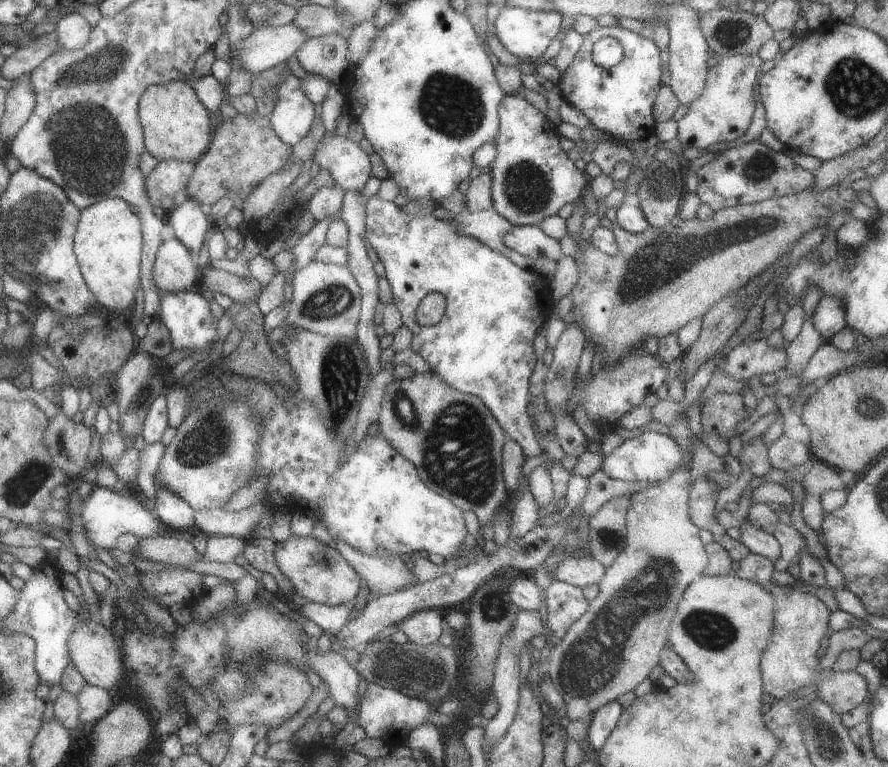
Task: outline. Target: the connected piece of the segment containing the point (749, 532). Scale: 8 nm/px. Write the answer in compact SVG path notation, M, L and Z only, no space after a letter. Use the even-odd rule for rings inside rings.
M740 522L740 542L745 544L750 552L761 554L766 558L770 558L775 563L780 558L780 544L773 534L764 532L762 528L754 526L752 522Z

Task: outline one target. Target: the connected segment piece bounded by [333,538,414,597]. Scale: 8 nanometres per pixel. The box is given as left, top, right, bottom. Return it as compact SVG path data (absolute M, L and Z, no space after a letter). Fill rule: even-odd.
M333 538L333 540L334 546L336 546L336 550L342 555L342 558L356 571L361 582L368 586L369 596L380 597L391 592L404 590L414 584L414 574L408 570L400 556L389 556L383 553L370 556L370 554L364 554L358 548L346 544L344 540L338 540L338 538Z

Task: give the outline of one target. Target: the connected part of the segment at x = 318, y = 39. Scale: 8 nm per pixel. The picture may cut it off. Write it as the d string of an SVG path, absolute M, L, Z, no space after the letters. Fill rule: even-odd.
M326 34L310 37L296 50L295 56L305 72L320 74L334 85L339 85L342 76L349 70L347 39L343 35Z

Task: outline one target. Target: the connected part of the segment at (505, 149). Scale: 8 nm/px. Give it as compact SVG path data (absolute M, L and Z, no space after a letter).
M522 93L505 95L500 103L500 126L493 143L497 156L489 165L492 209L514 225L539 226L564 204L581 197L589 184L589 176L575 166L560 146L558 126L547 118Z

